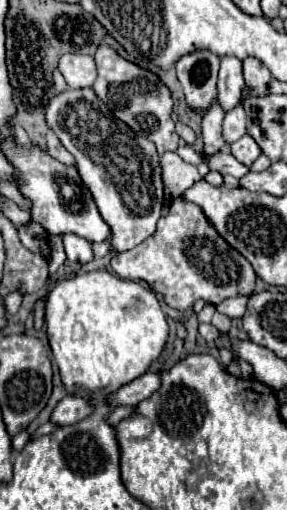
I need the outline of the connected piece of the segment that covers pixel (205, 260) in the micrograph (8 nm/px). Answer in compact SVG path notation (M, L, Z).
M183 198L171 202L169 214L159 218L157 232L151 238L133 250L115 254L111 266L121 278L139 278L147 282L153 292L161 292L165 302L179 312L191 308L199 298L217 306L233 296L251 296L257 278L251 264L211 230L211 224L199 206L183 202Z

